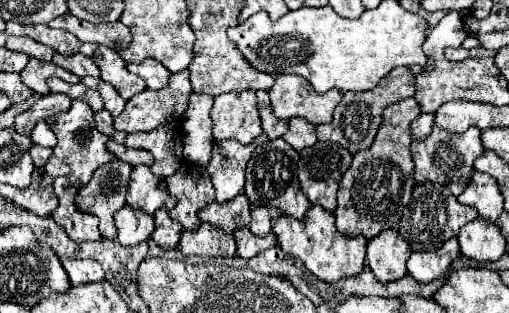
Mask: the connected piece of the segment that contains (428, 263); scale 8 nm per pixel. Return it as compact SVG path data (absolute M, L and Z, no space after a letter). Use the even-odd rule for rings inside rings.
M451 238L437 252L413 252L411 258L407 260L407 272L417 282L433 282L449 270L451 262L459 254L461 254L459 242L457 242L457 238Z

